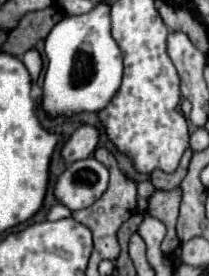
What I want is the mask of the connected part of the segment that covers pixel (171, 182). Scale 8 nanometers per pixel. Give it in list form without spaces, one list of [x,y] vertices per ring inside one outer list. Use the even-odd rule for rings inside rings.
[[[188,148],[188,150],[184,152],[184,156],[182,156],[182,160],[180,160],[180,166],[176,168],[176,172],[166,174],[166,172],[162,172],[162,170],[154,170],[154,172],[150,174],[154,186],[156,186],[158,190],[172,190],[172,188],[176,188],[176,186],[182,182],[182,178],[186,176],[186,172],[188,172],[188,162],[190,162],[190,158],[192,158],[192,150]]]

